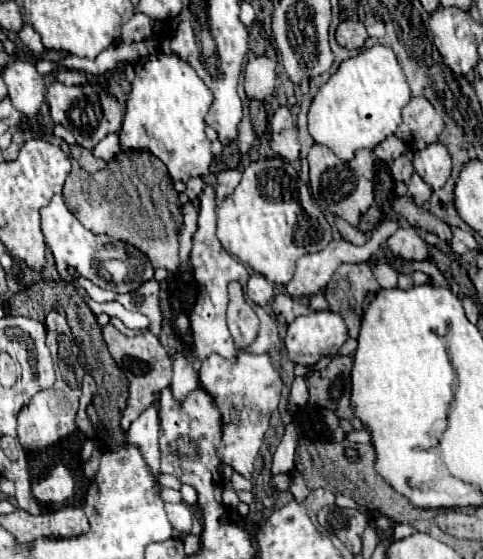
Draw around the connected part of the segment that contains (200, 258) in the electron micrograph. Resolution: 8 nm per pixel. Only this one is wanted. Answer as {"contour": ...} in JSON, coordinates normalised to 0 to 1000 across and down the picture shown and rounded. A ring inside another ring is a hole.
{"contour":[[[435,331],[418,342],[418,352],[414,352],[410,413],[402,417],[402,438],[398,438],[393,467],[398,467],[402,496],[414,510],[410,538],[398,553],[398,560],[393,560],[398,610],[402,610],[402,621],[406,621],[406,635],[410,635],[406,649],[402,649],[402,664],[410,667],[414,649],[435,631],[451,631],[468,642],[484,639],[489,621],[484,621],[484,606],[476,599],[476,589],[468,581],[468,542],[472,542],[468,513],[472,513],[472,503],[501,503],[501,513],[509,517],[509,503],[518,496],[513,481],[484,456],[476,456],[447,424],[447,360],[443,360],[443,335],[435,335]]]}

